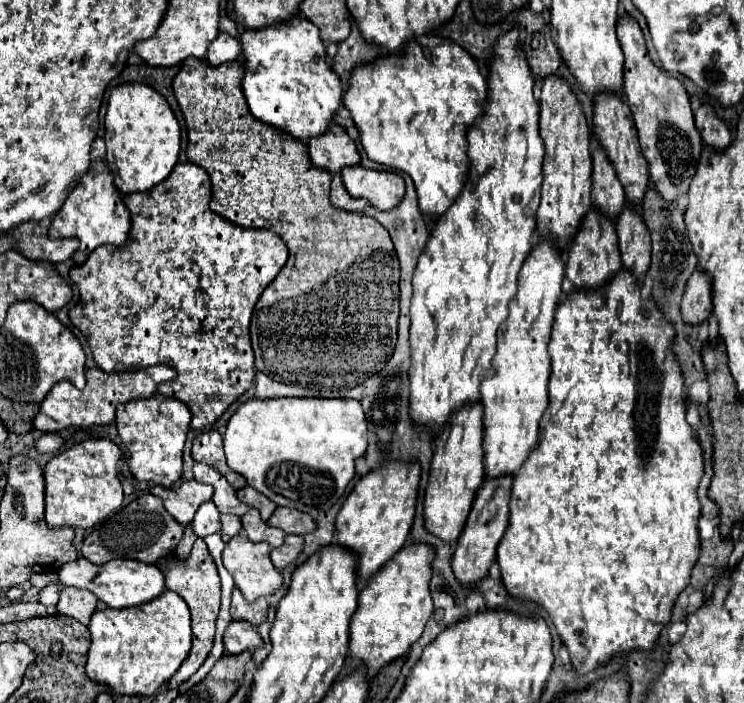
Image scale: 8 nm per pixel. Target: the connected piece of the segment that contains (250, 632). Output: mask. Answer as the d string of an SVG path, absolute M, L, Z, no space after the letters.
M232 622L224 632L224 648L228 654L240 654L244 650L254 650L262 646L262 636L252 624Z

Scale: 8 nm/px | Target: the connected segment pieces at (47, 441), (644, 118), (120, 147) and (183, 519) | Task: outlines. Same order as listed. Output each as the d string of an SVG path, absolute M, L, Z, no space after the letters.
M44 434L42 438L38 438L34 442L34 448L38 452L58 452L62 444L64 444L64 440L58 434Z
M628 14L618 18L616 24L618 40L624 52L624 96L632 110L640 148L650 164L650 180L656 190L666 200L676 200L680 194L688 192L690 180L696 172L698 156L702 150L702 138L694 124L694 114L690 108L690 96L680 80L658 68L648 56L644 34L636 20L630 20Z
M126 82L110 92L104 118L106 160L114 174L116 188L124 194L146 192L160 184L176 166L180 152L180 126L168 102L154 88L140 82Z
M196 480L180 482L176 486L150 486L148 492L162 498L166 510L182 524L188 526L198 510L200 504L208 502L212 498L212 488L208 484L200 484Z

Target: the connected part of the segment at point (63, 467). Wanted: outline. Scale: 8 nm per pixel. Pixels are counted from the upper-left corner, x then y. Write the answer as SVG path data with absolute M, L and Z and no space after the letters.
M90 438L84 440L66 452L54 456L44 466L44 482L46 482L46 522L50 528L70 526L70 528L90 528L102 518L107 518L122 507L122 484L118 480L118 464L120 448L108 438Z

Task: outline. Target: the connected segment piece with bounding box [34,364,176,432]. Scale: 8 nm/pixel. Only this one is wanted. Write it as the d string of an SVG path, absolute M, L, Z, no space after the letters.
M158 364L158 366L148 366L142 370L134 370L134 372L104 372L100 368L88 368L86 370L86 386L82 390L78 390L74 384L62 380L58 382L48 396L44 398L40 412L34 418L34 428L42 430L42 432L58 432L62 428L88 428L94 424L108 424L114 420L116 416L116 406L124 404L132 398L148 398L152 394L156 394L156 388L160 382L166 380L174 380L176 370L166 366L166 364Z

